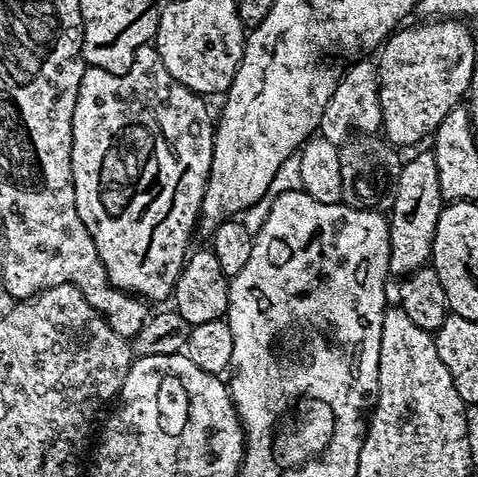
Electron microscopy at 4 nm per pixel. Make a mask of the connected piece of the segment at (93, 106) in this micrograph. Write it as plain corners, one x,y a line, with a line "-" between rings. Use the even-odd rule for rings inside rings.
153,43
140,46
140,50
136,50
136,58
124,74
108,74
108,70
87,67
80,82
76,110
72,114
72,182
76,194
76,210
80,214
80,222
84,222
88,234
92,234
92,242
96,242
100,262
104,262
104,270
112,286
125,292
133,292
135,296
141,296
147,302
171,299
178,276
182,273
182,266
186,263
188,255
186,243
194,232
194,224
196,228
200,220
202,199
212,166
216,127
215,117
213,115
210,117
206,104
207,101
197,92
185,88
183,84
176,82
176,78
172,78
172,74
168,74
164,62
160,62
160,54
154,49

